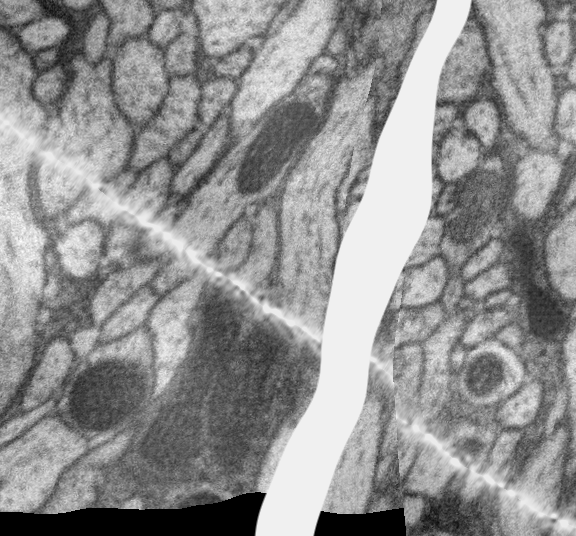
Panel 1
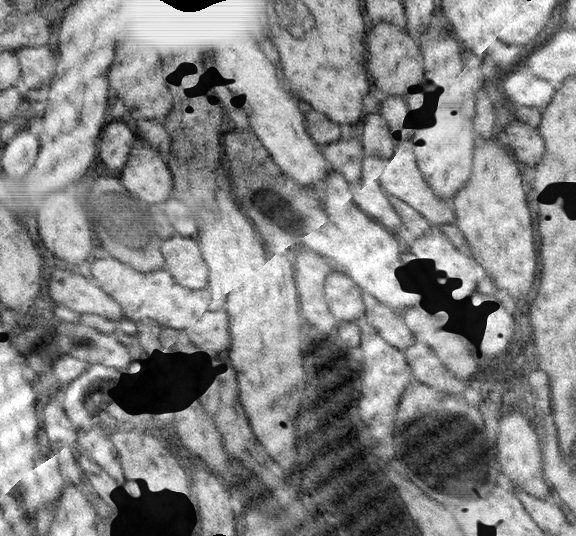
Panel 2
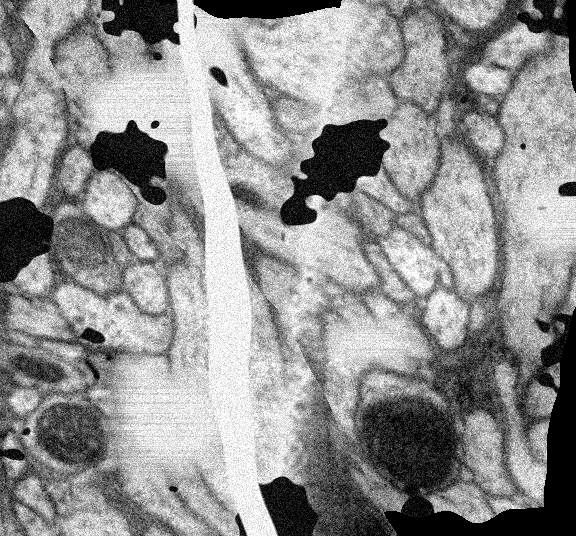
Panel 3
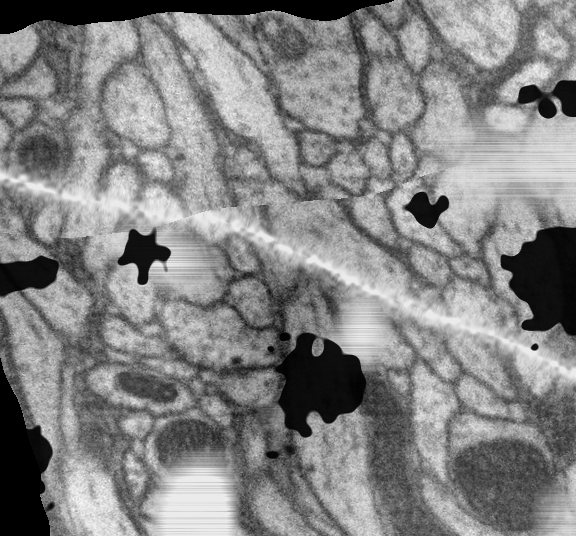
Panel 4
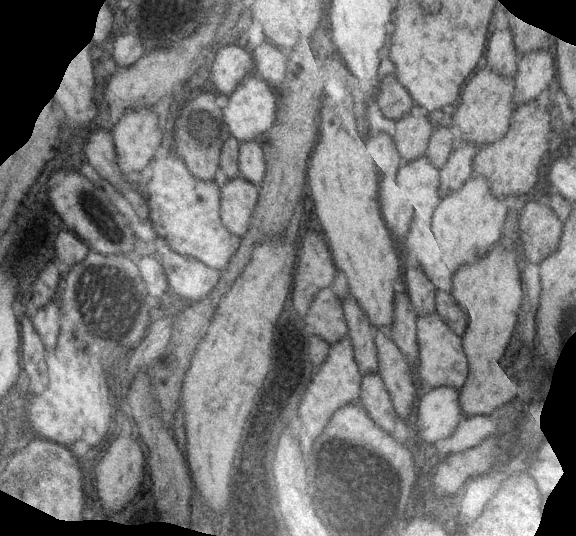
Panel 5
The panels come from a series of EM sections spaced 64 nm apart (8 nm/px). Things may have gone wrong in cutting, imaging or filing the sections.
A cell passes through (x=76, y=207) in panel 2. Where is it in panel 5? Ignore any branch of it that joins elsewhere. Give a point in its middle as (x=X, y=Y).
(x=136, y=135)

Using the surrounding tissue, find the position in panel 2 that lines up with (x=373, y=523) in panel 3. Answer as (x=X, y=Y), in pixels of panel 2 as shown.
(x=387, y=505)

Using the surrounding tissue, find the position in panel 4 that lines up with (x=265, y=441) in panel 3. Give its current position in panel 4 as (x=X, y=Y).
(x=345, y=457)

